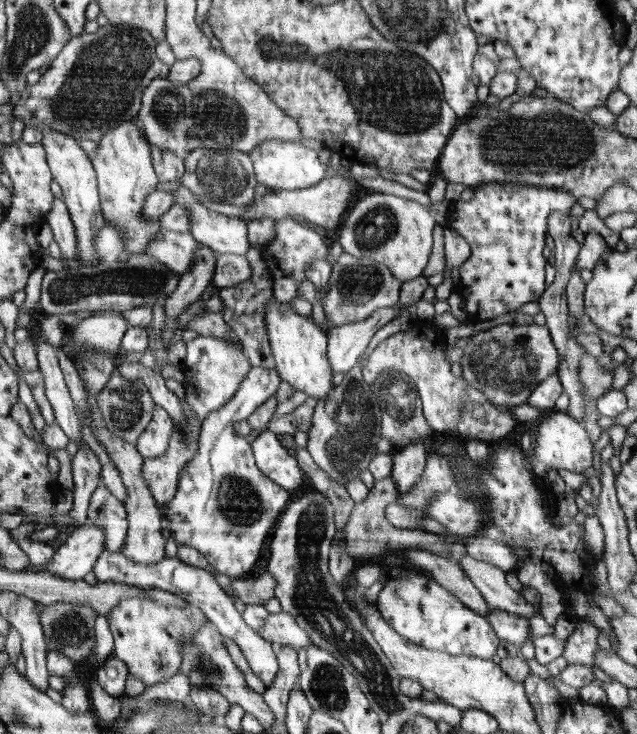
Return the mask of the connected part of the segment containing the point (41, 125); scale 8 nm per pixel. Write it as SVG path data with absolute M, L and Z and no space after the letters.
M108 22L99 26L97 32L83 33L71 37L50 64L36 84L27 85L20 99L13 106L14 119L24 120L25 126L40 130L58 130L77 140L99 142L107 131L117 128L122 122L137 117L141 110L141 97L145 88L157 79L166 79L169 66L158 58L155 51L156 40L150 32L132 28L126 24Z

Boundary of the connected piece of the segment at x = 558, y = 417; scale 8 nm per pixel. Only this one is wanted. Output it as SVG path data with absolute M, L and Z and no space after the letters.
M550 410L549 416L540 422L536 432L536 443L532 444L534 454L530 456L533 472L538 477L546 476L547 467L584 472L594 464L594 442L582 422L576 421L568 413Z

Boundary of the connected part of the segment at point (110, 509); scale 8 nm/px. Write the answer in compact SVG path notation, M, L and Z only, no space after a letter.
M101 480L90 500L87 522L92 522L104 530L106 551L114 554L122 553L122 546L129 532L128 510L125 503L103 486Z

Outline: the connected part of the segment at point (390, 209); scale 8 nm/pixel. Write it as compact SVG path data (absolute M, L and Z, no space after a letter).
M369 192L353 203L336 232L340 232L344 253L382 262L400 282L408 282L424 272L432 252L434 226L449 219L448 206L446 199L424 206L392 194Z

